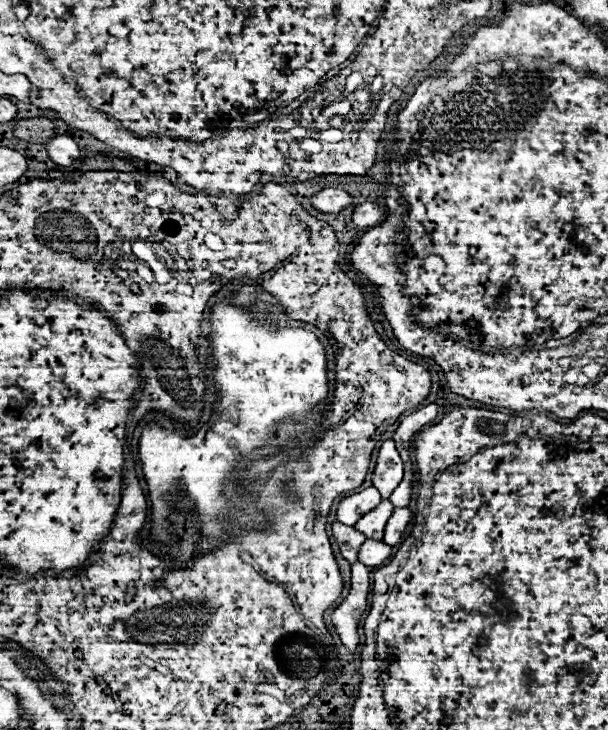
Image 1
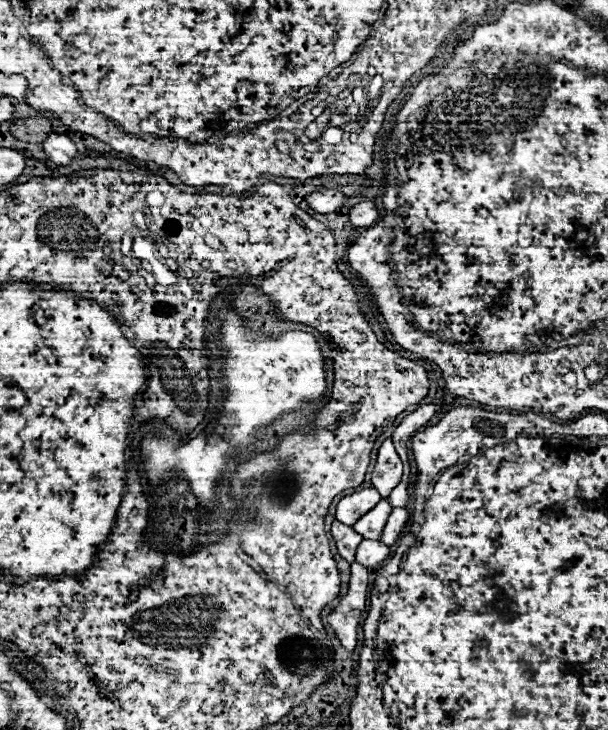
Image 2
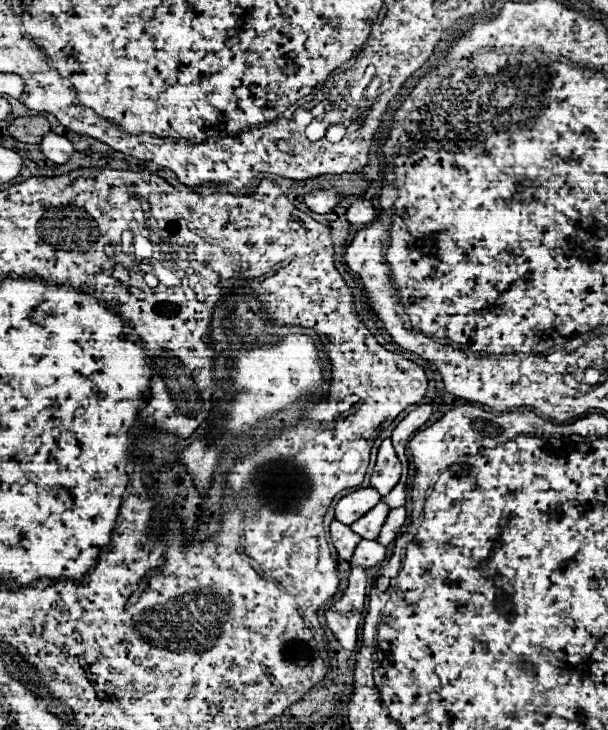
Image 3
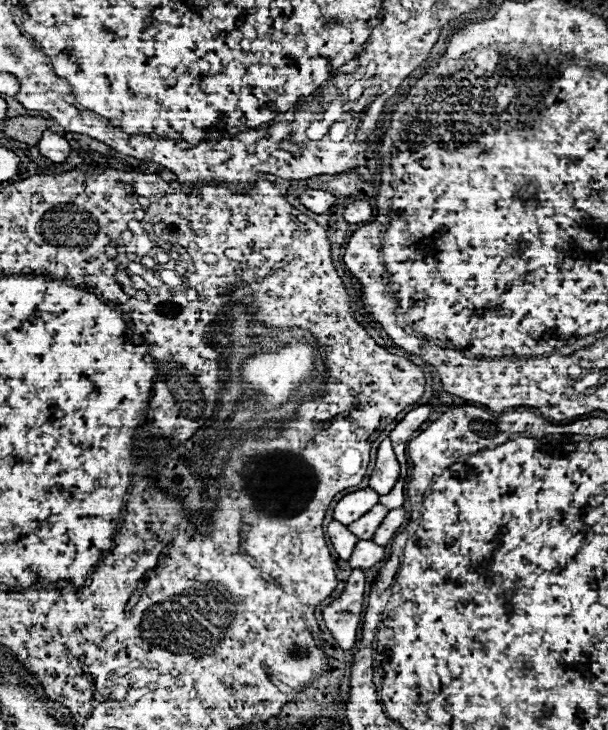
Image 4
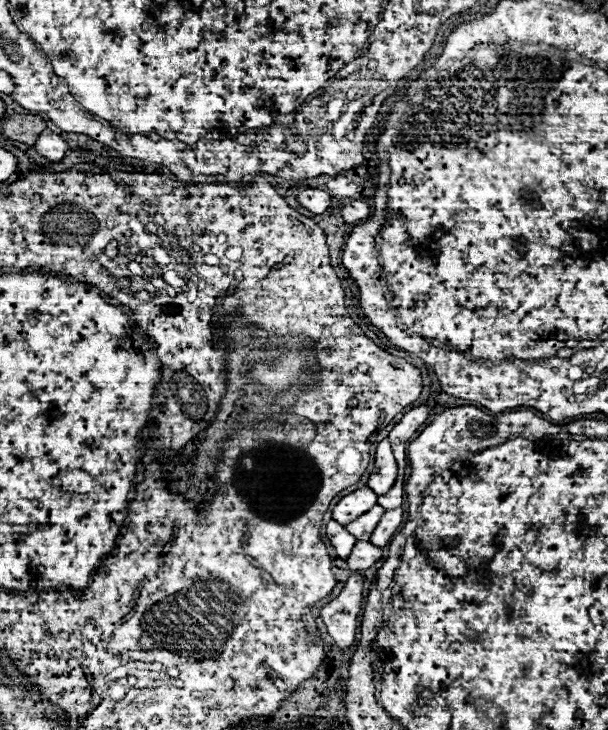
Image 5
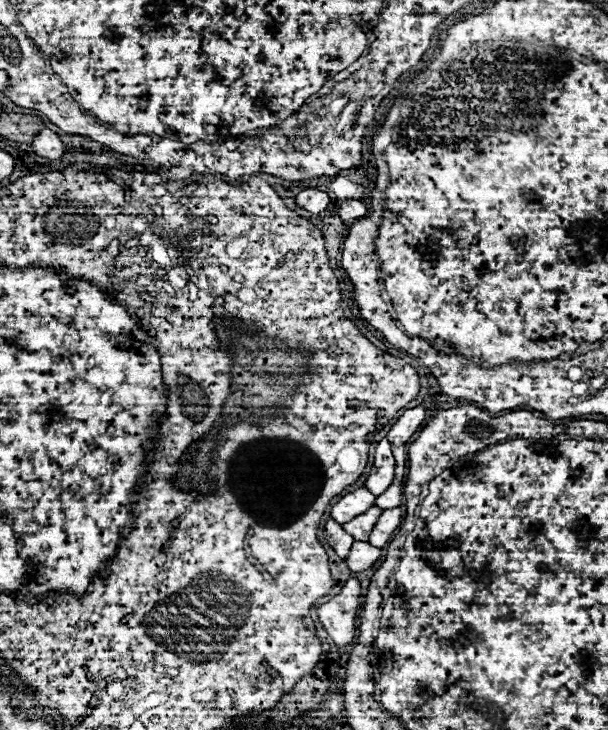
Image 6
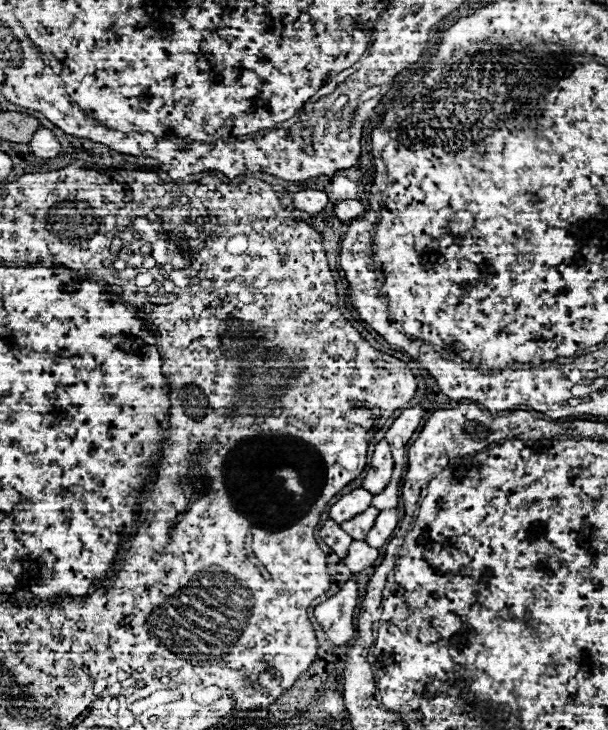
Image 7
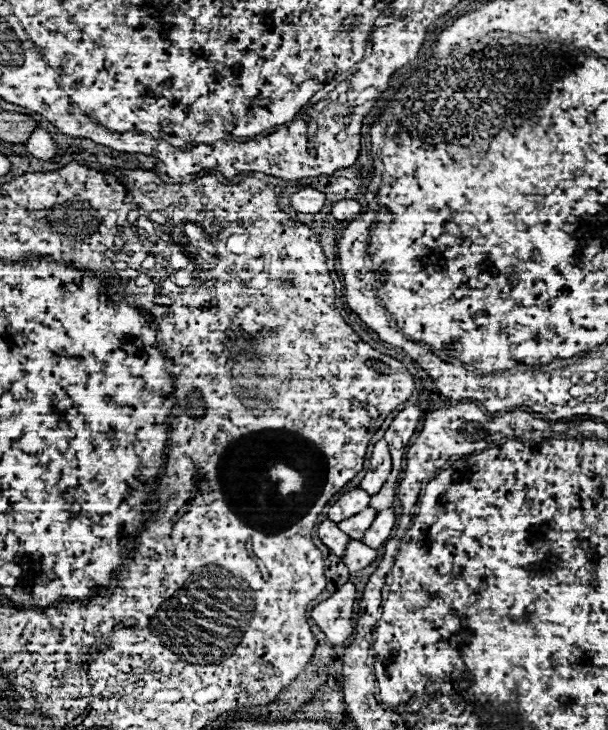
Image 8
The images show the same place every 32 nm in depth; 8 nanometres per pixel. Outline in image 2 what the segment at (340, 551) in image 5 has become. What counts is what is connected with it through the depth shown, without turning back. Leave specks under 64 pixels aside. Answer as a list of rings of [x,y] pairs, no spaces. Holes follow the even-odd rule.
[[[332,522],[330,532],[332,532],[332,538],[338,546],[340,556],[352,564],[354,562],[354,552],[358,550],[358,544],[364,540],[364,536],[360,536],[358,532],[352,530],[352,526],[346,526],[342,522]]]

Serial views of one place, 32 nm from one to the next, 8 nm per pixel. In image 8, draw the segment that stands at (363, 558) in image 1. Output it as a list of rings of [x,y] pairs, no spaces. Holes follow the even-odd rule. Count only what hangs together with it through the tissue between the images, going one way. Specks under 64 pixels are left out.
[[[352,540],[348,544],[342,560],[350,568],[350,572],[358,572],[358,570],[364,570],[366,566],[370,566],[376,560],[376,550],[366,548],[366,544],[362,544],[360,540]]]

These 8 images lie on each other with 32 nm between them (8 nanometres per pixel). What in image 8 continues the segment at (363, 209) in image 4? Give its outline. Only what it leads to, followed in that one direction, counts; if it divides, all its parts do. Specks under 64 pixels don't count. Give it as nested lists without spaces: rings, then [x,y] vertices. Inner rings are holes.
[[[340,200],[332,206],[332,214],[336,220],[352,220],[362,212],[362,206],[356,200]]]

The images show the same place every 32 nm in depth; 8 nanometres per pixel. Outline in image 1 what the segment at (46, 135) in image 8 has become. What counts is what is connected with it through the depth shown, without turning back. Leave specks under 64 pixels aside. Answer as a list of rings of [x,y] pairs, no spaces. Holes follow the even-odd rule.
[[[54,136],[46,144],[50,158],[60,166],[72,166],[76,158],[80,158],[80,146],[70,136]]]

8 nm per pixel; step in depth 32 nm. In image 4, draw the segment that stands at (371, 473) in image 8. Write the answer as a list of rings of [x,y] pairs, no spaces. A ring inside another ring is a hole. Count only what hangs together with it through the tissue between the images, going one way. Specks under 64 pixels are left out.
[[[386,438],[378,446],[378,458],[376,458],[374,472],[370,476],[370,488],[374,488],[378,494],[386,494],[394,488],[394,484],[398,482],[398,476],[400,476],[400,464],[394,456],[390,440]]]

